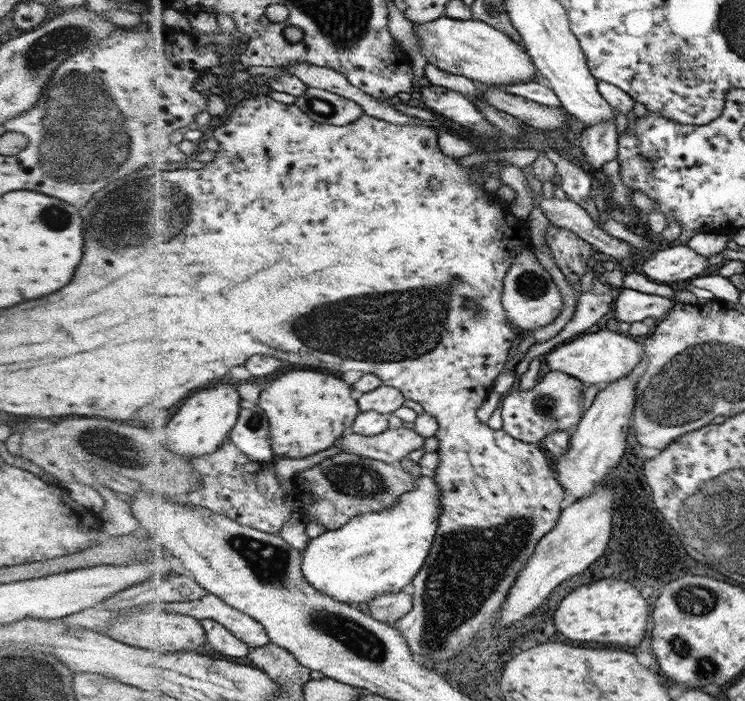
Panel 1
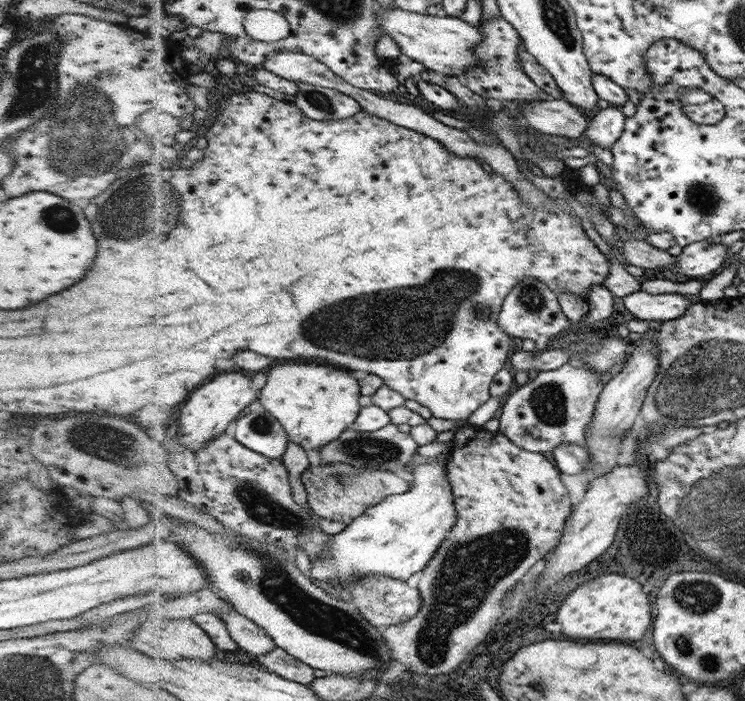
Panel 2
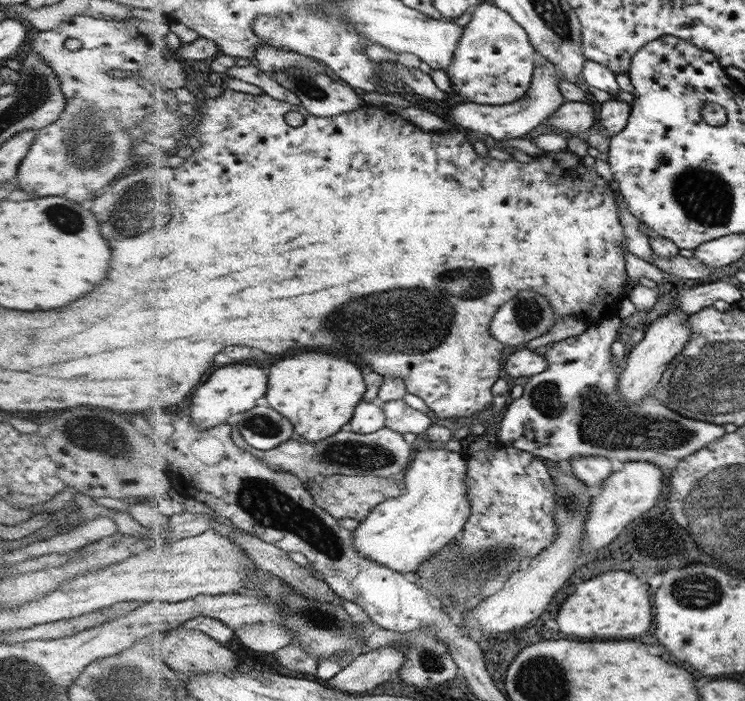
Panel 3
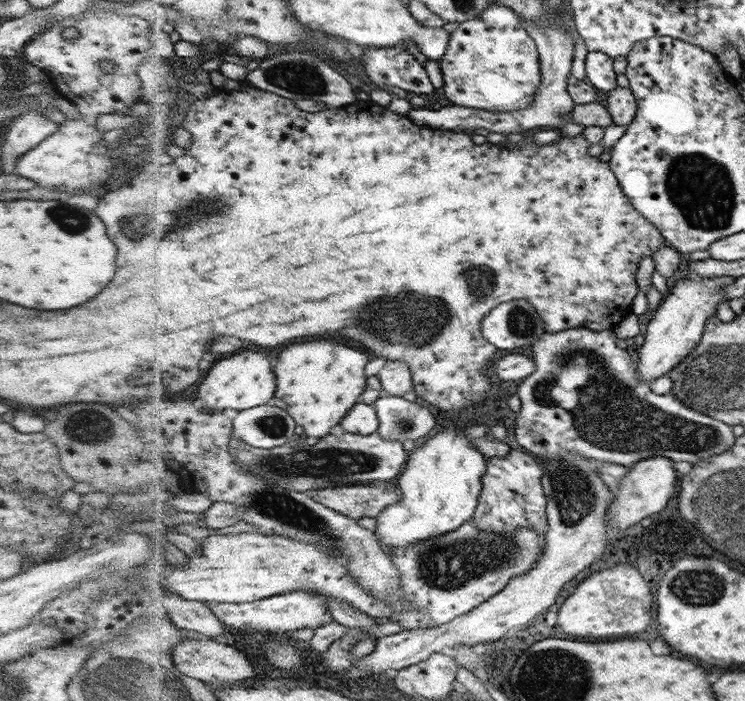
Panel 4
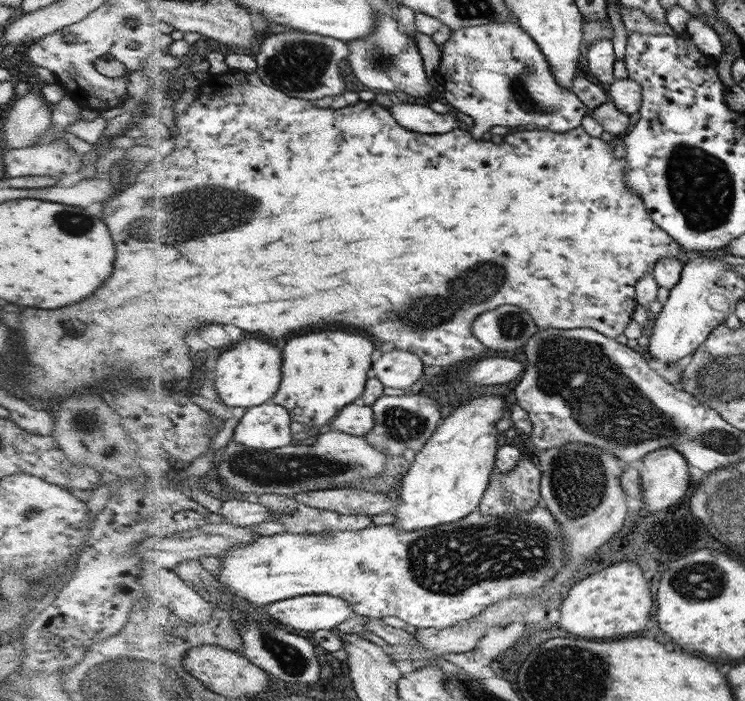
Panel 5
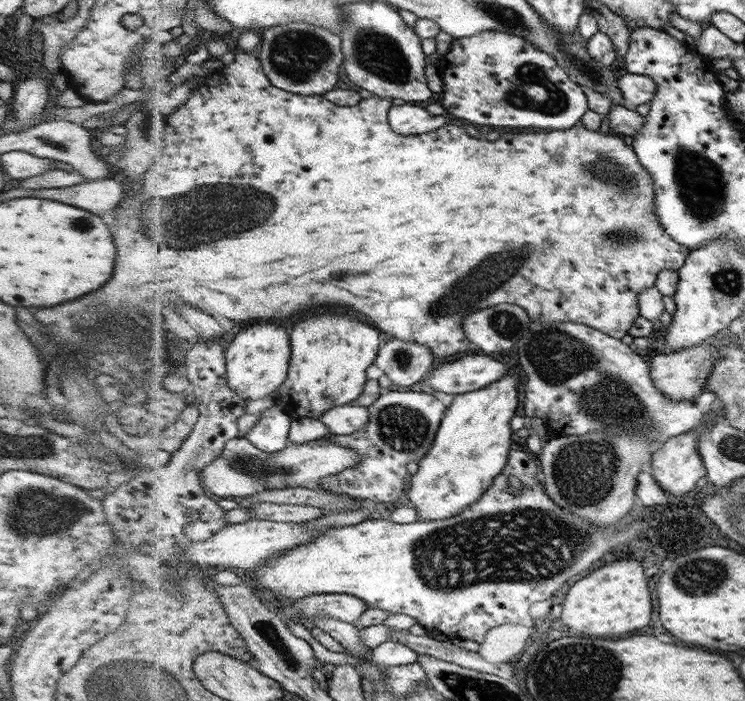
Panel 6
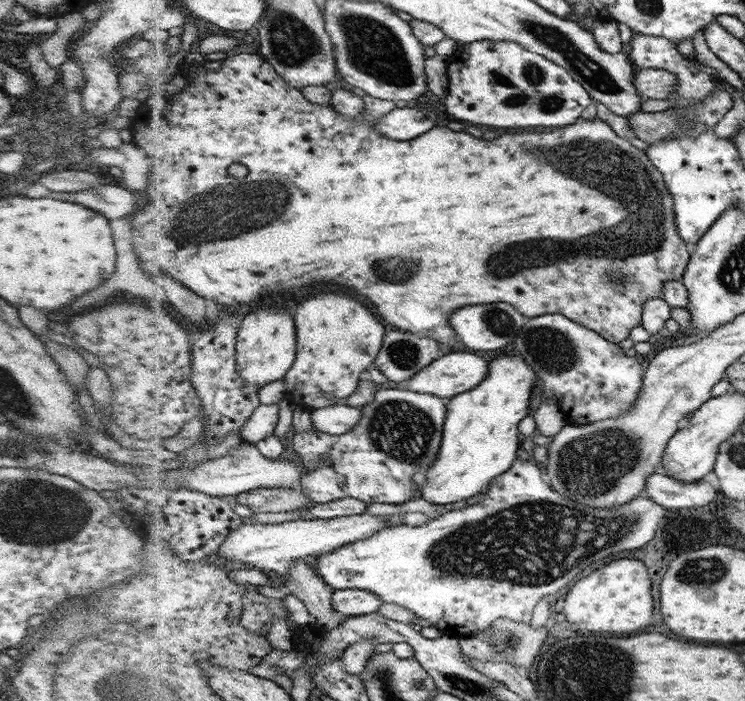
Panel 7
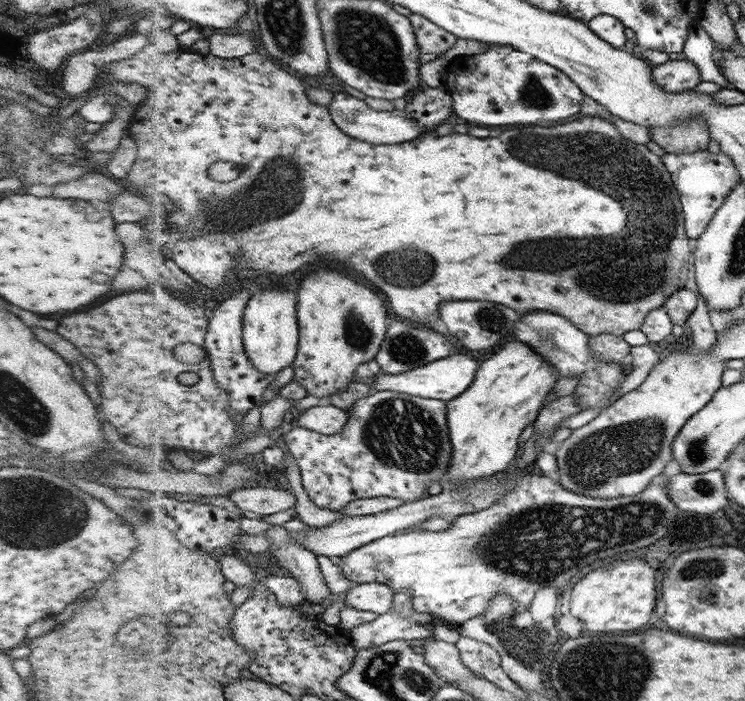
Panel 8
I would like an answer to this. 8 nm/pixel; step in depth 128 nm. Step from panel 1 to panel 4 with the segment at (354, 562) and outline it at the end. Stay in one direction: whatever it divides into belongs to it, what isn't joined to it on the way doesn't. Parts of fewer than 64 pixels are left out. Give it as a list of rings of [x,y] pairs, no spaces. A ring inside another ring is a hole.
[[[462,426],[446,428],[436,433],[422,445],[409,453],[406,468],[399,477],[401,500],[382,512],[378,517],[375,536],[387,553],[391,555],[396,549],[406,549],[421,541],[442,537],[444,534],[454,533],[460,526],[467,524],[475,515],[479,507],[479,498],[483,492],[483,476],[486,473],[486,460],[480,450],[476,450],[474,440],[464,436]]]

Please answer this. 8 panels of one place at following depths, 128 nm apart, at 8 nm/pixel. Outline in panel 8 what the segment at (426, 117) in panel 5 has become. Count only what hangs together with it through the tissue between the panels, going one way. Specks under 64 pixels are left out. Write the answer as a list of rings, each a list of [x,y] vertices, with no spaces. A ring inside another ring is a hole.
[[[346,92],[336,94],[330,108],[335,121],[348,134],[374,144],[399,145],[400,143],[408,143],[424,132],[424,127],[420,127],[420,123],[416,122],[416,119],[410,118],[404,110],[374,110],[364,100]]]

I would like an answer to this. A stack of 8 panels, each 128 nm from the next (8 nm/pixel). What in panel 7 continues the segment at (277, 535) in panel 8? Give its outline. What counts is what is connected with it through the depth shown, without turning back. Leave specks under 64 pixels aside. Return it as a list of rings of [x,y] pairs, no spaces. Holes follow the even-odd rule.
[[[313,557],[298,558],[292,564],[285,585],[275,588],[257,586],[259,593],[281,600],[286,595],[293,594],[306,604],[321,626],[326,626],[330,631],[342,626],[346,616],[337,612],[333,605],[336,588],[329,586],[327,581],[316,573]]]

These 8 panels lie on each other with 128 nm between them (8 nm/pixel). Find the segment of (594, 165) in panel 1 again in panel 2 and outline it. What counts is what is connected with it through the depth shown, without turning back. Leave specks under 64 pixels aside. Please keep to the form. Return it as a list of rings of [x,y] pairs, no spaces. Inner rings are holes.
[[[603,104],[597,112],[590,116],[584,136],[592,144],[611,150],[612,144],[620,138],[624,130],[625,118],[621,108]]]

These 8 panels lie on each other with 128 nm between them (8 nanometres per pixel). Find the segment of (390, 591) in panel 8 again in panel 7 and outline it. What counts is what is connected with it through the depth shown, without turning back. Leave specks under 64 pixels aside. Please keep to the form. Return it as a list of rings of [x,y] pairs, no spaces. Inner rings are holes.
[[[352,589],[336,591],[333,605],[338,612],[350,617],[380,612],[384,604],[386,602],[370,590]]]

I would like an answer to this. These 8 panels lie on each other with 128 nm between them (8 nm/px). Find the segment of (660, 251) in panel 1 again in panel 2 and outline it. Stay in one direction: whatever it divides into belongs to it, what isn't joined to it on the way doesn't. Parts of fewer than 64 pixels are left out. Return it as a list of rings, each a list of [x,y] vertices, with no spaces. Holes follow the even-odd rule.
[[[698,241],[682,247],[680,255],[675,256],[676,265],[670,267],[672,274],[680,276],[706,276],[718,270],[728,258],[728,246],[714,242]]]

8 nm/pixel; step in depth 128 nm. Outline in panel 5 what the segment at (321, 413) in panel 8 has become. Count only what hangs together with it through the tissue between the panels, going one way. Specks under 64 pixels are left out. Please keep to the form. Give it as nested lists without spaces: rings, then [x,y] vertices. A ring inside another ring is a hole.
[[[356,402],[345,406],[332,422],[334,430],[354,436],[365,437],[376,426],[376,415],[373,406]]]

